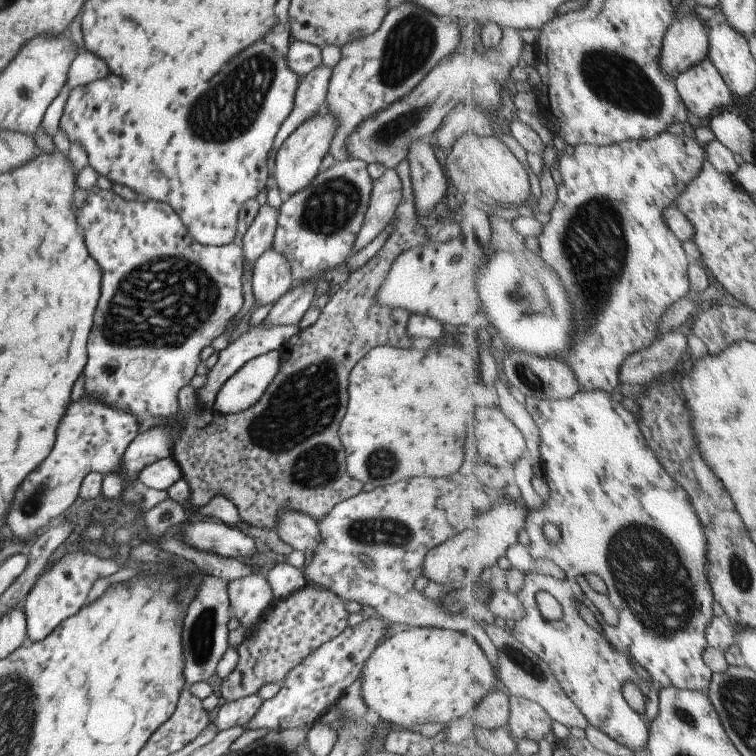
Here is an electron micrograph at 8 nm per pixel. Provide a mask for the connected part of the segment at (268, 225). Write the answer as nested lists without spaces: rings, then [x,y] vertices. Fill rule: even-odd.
[[[268,204],[261,206],[255,222],[243,237],[243,264],[256,264],[258,258],[273,244],[279,210]]]

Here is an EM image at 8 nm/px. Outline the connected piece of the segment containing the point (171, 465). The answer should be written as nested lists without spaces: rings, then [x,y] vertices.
[[[164,458],[146,466],[137,474],[137,481],[147,488],[168,491],[178,480],[182,479],[182,472],[174,458]]]

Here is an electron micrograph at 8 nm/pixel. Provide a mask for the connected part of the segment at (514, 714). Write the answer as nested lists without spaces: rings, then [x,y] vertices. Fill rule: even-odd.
[[[511,696],[511,718],[507,727],[514,739],[519,741],[526,738],[539,743],[544,736],[554,731],[555,723],[538,702]]]

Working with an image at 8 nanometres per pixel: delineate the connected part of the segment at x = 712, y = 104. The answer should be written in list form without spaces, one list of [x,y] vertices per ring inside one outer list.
[[[711,58],[684,72],[677,86],[688,109],[700,119],[714,118],[734,104],[729,82]]]

